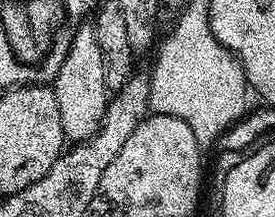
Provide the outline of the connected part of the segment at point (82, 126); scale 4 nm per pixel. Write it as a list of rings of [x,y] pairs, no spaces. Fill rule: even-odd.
[[[82,24],[76,30],[70,44],[70,52],[66,52],[66,60],[62,60],[62,68],[54,83],[58,112],[62,116],[64,137],[69,143],[87,142],[99,132],[107,111],[110,91],[103,78],[102,50],[98,46],[95,28],[92,24]]]

